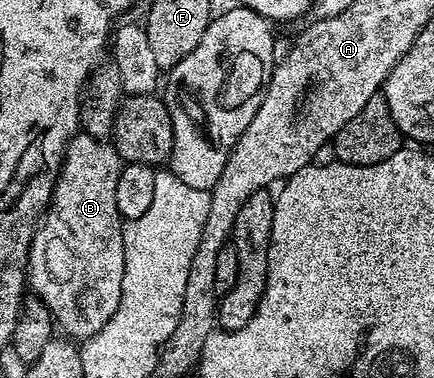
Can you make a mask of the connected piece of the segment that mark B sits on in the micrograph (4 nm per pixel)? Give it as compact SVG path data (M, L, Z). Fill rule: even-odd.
M80 131L71 137L67 142L67 149L63 152L63 165L59 168L59 176L55 179L55 189L51 195L51 202L46 212L43 213L35 233L33 234L33 242L29 246L29 254L27 255L27 282L30 291L34 295L43 300L48 306L52 314L54 323L64 328L66 335L71 338L90 338L96 336L109 322L109 318L113 318L113 314L117 310L117 306L121 302L121 282L125 278L125 242L123 241L123 225L125 219L119 213L117 206L117 184L121 178L125 162L115 152L114 147L110 143L104 142L102 139L95 139L89 133Z

